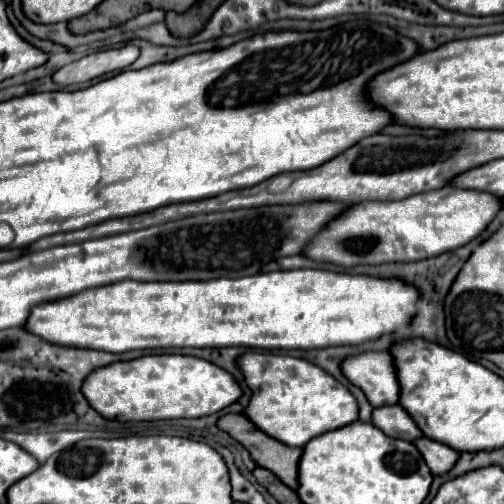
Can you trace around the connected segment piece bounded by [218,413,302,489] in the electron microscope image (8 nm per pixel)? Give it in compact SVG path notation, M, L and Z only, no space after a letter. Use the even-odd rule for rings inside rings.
M228 413L218 419L218 427L242 443L260 467L270 469L290 489L298 489L298 461L302 457L302 449L292 449L268 437L246 415Z

